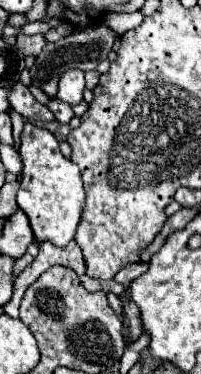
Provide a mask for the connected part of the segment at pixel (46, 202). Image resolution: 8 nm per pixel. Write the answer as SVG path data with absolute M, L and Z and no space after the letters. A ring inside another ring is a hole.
M29 121L25 123L21 133L19 155L23 159L23 173L17 193L17 205L29 217L37 241L51 241L53 245L65 247L75 237L77 225L83 215L85 189L81 181L81 171L73 161L61 155L59 141L51 131Z

